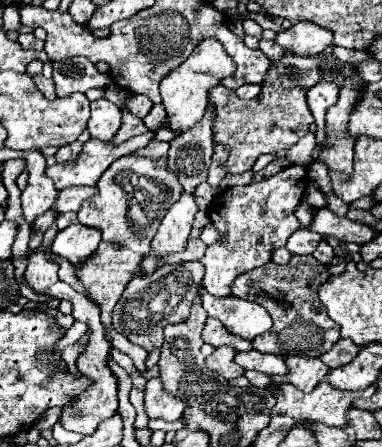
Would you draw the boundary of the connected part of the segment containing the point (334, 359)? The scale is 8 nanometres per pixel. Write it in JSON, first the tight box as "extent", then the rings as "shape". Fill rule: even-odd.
{"extent":[320,338,360,368],"shape":[[[340,338],[332,346],[330,352],[326,352],[324,356],[320,356],[320,360],[324,360],[324,364],[328,364],[328,368],[338,368],[338,366],[344,366],[344,364],[352,362],[358,352],[360,352],[360,348],[352,340]]]}

